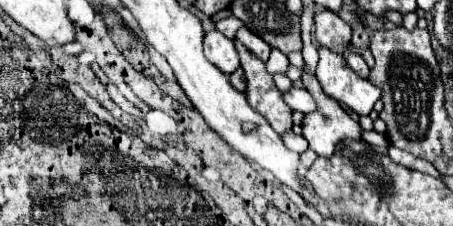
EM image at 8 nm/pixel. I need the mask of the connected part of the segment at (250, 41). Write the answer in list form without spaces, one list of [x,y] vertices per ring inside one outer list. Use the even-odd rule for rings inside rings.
[[[241,27],[239,31],[237,31],[237,37],[235,39],[239,39],[251,53],[255,53],[261,61],[267,61],[269,59],[269,51],[271,51],[271,47],[263,41],[263,39],[259,39],[255,33],[251,33],[247,27]]]

